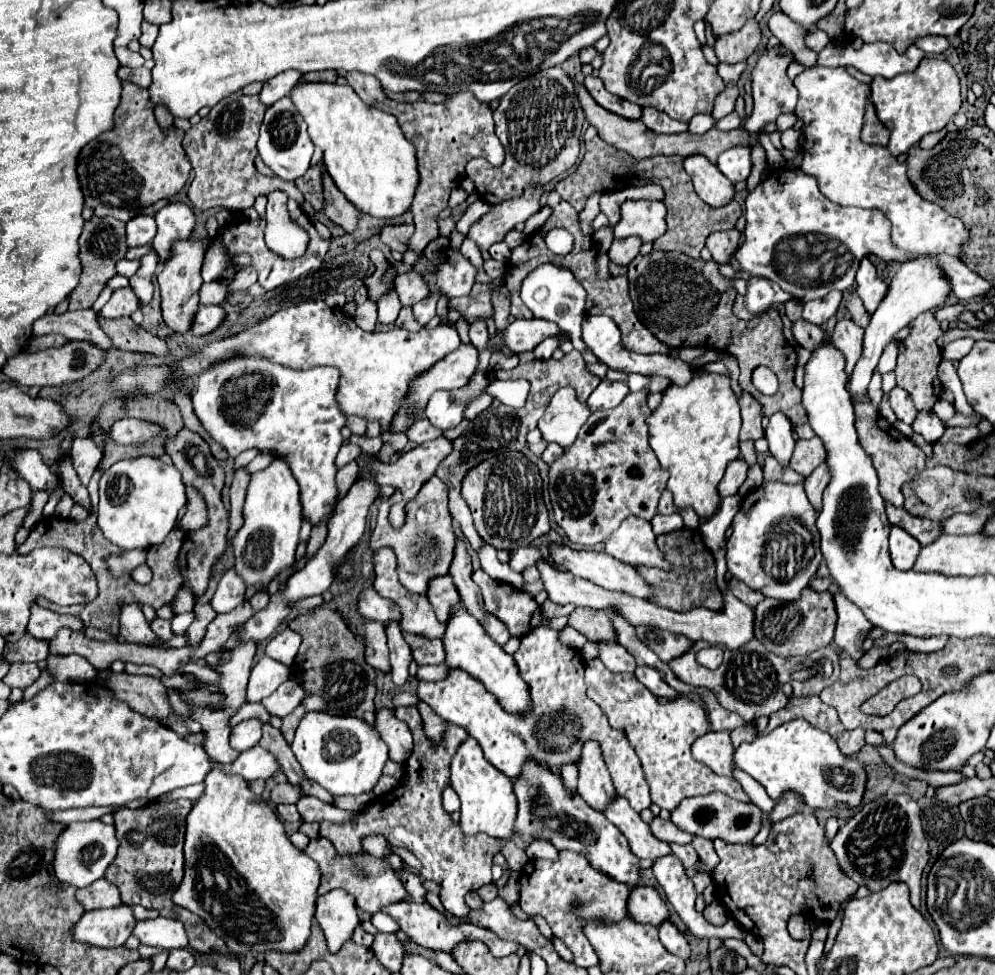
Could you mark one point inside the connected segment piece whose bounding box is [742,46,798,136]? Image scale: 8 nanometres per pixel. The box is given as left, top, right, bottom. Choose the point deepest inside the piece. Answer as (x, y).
(774, 94)

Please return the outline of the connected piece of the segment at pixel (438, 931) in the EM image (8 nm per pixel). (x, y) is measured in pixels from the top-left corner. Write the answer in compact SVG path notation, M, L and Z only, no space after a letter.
M404 868L404 872L398 872L404 886L408 886L408 894L412 894L412 902L400 902L400 904L392 904L392 906L386 906L384 912L390 914L398 924L400 928L422 948L428 948L428 950L434 950L434 952L448 952L452 954L452 950L460 944L460 942L466 942L466 940L480 940L488 946L490 954L494 958L504 958L504 956L510 956L510 954L516 954L520 944L518 942L508 942L508 940L502 940L498 938L496 934L492 934L490 930L484 930L484 928L478 928L478 926L472 926L472 924L452 924L446 920L446 916L442 916L438 910L434 910L428 902L426 902L426 890L420 882L420 878L416 874L412 874L408 868Z

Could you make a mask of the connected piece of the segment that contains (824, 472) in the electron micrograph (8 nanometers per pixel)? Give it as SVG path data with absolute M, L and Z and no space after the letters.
M824 462L820 468L816 468L816 470L806 478L806 482L804 482L808 500L812 502L812 506L814 506L816 510L822 508L822 492L824 492L824 488L828 486L828 482L830 482L830 472L828 472L826 462Z

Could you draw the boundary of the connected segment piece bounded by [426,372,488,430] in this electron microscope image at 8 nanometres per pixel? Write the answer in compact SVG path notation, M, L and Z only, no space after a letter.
M480 372L480 374L474 374L468 386L460 390L436 392L426 406L426 418L430 420L432 426L440 430L456 428L462 422L462 412L466 408L466 402L486 392L486 386L488 386L488 376L486 372Z

